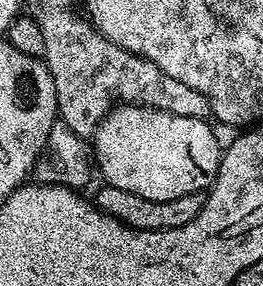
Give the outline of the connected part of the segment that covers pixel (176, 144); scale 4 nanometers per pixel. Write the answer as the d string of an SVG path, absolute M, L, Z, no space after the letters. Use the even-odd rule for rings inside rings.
M124 104L112 111L96 126L94 141L94 164L104 175L103 183L118 186L118 190L130 190L150 198L150 202L170 202L170 198L182 198L182 194L194 194L211 189L216 176L222 171L222 144L216 141L211 123L198 118L186 118L170 114L158 108L146 108L139 104Z

